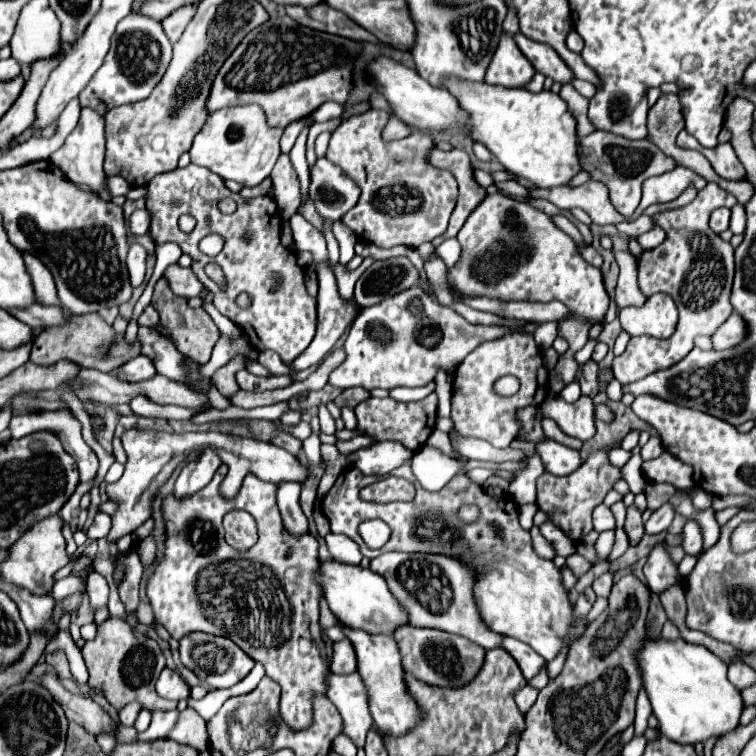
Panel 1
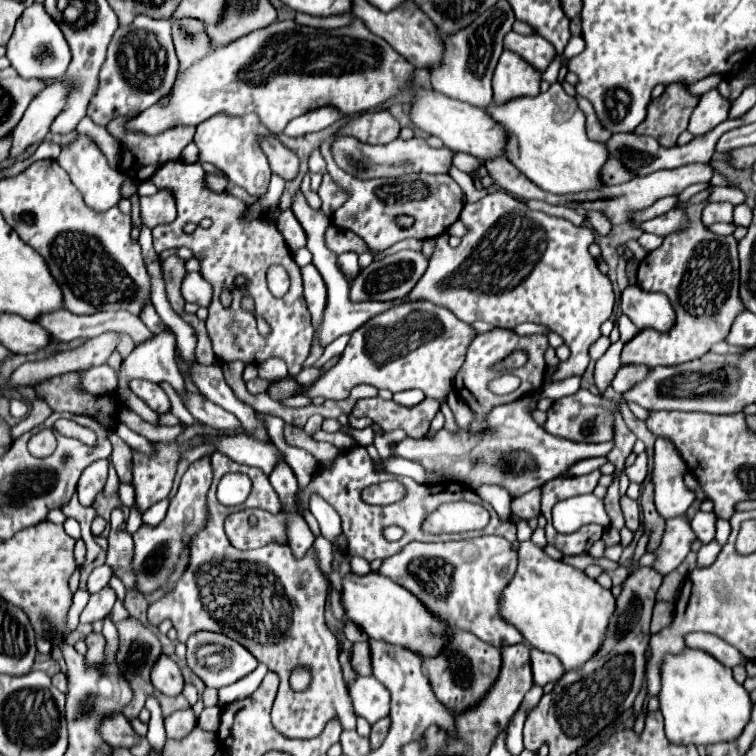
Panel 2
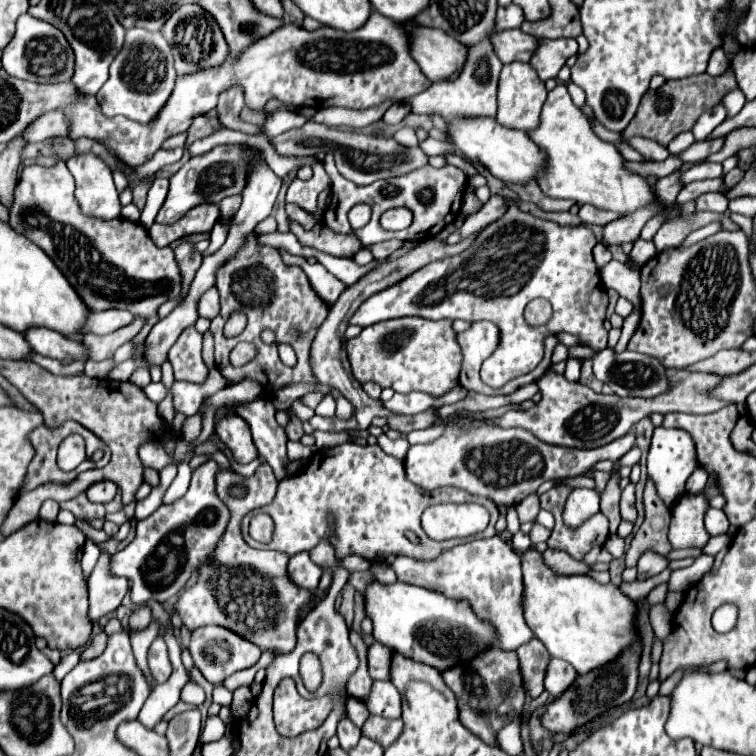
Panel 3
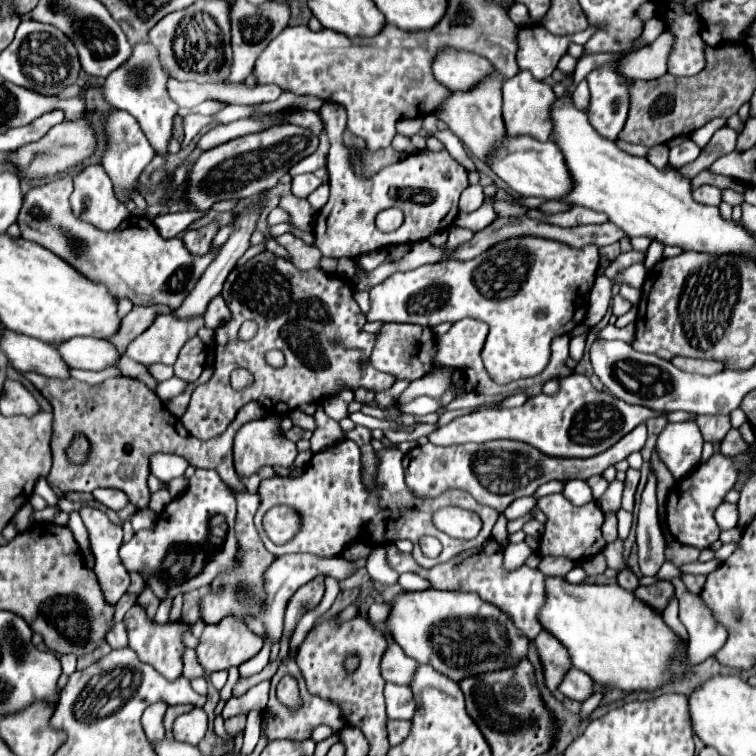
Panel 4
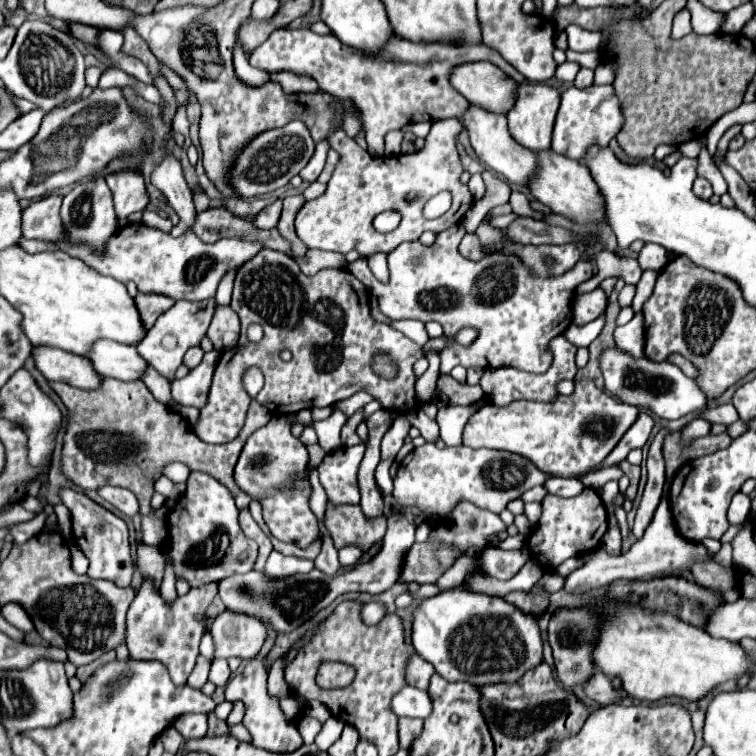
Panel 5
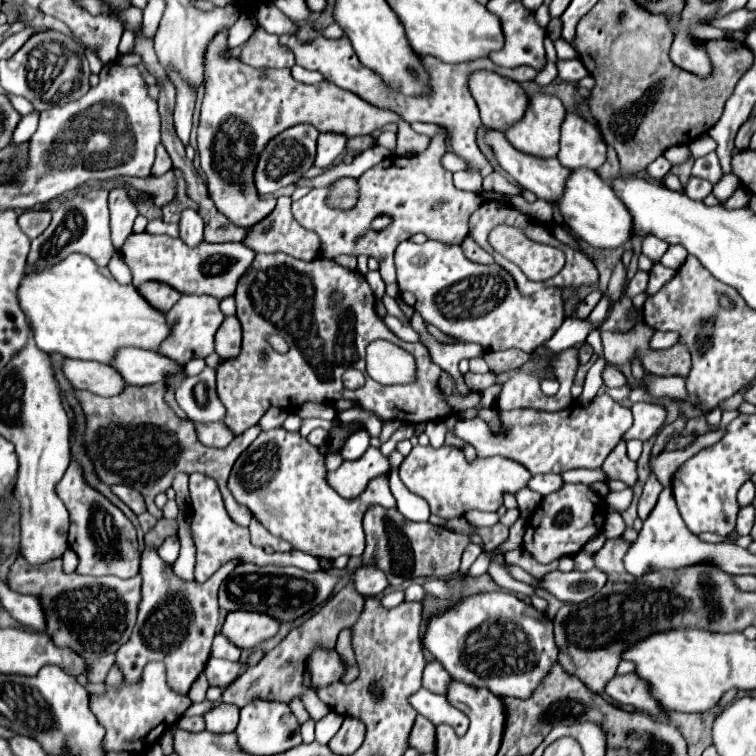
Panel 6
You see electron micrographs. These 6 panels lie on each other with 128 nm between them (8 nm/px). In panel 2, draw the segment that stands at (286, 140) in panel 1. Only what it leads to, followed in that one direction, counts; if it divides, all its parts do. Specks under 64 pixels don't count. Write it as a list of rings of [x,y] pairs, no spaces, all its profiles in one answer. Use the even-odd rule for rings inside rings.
[[[324,106],[324,108],[318,108],[318,110],[312,110],[308,114],[302,114],[300,118],[294,118],[290,120],[283,133],[286,136],[292,136],[292,138],[298,138],[298,136],[304,136],[304,134],[310,134],[310,132],[318,132],[326,126],[332,126],[334,122],[346,118],[344,112],[336,110],[336,108],[330,108],[330,106]]]

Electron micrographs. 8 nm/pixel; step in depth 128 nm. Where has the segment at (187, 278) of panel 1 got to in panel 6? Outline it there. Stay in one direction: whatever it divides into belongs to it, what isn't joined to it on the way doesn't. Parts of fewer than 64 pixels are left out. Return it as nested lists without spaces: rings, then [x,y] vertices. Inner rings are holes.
[[[224,318],[222,326],[216,332],[216,352],[222,360],[238,356],[242,344],[242,330],[238,318]]]

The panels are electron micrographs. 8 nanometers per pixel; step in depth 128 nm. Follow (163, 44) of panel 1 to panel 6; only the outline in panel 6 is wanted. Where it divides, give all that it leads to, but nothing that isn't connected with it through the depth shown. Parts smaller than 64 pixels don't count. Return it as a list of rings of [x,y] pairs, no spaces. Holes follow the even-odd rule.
[[[184,210],[180,218],[180,238],[190,246],[204,242],[204,220],[196,210]]]

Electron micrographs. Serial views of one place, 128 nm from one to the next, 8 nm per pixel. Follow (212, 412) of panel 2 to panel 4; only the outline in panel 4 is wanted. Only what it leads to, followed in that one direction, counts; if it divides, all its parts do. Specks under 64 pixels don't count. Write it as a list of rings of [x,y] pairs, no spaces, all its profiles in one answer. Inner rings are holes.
[[[268,414],[266,418],[260,420],[252,420],[248,424],[244,424],[236,438],[234,438],[234,468],[238,476],[252,476],[256,474],[260,468],[264,466],[282,466],[282,468],[290,468],[298,456],[298,448],[292,440],[288,440],[286,436],[282,436],[282,426],[280,426],[280,418]]]

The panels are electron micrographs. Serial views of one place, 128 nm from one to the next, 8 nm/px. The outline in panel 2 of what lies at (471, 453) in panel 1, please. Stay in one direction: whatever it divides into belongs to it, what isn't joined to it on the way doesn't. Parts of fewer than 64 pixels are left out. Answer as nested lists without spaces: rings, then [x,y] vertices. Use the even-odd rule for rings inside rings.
[[[430,302],[400,304],[360,326],[352,334],[338,364],[328,370],[316,384],[312,384],[312,388],[298,384],[292,376],[286,376],[268,388],[268,396],[276,402],[284,402],[286,398],[296,394],[304,394],[308,398],[324,396],[332,400],[346,400],[350,396],[350,390],[358,384],[372,384],[378,390],[386,388],[390,392],[418,388],[428,398],[436,398],[442,404],[442,412],[446,416],[444,428],[456,430],[452,410],[446,404],[446,396],[452,390],[456,372],[466,360],[466,348],[472,342],[474,334],[476,332],[470,328],[470,324],[458,320],[446,308],[438,308]]]

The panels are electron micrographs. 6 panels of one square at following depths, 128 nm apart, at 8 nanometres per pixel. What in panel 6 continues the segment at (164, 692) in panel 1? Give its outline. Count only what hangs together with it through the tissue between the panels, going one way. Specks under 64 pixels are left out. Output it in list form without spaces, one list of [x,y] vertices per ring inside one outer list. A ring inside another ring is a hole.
[[[144,546],[140,566],[142,602],[138,606],[138,620],[130,640],[122,644],[116,652],[116,664],[126,684],[134,684],[136,680],[140,680],[142,670],[148,662],[160,660],[166,664],[168,686],[176,694],[188,694],[194,680],[206,668],[212,640],[218,632],[218,588],[238,564],[240,560],[230,560],[228,564],[222,564],[222,568],[218,568],[210,576],[210,580],[200,584],[196,580],[182,580],[180,576],[176,576],[174,568],[160,560],[156,548]]]

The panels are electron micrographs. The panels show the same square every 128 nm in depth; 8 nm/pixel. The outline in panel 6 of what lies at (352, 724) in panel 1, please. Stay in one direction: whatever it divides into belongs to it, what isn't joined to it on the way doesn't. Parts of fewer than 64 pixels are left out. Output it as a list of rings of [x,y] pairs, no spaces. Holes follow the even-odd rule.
[[[422,688],[410,696],[410,704],[416,708],[418,714],[426,716],[430,722],[452,726],[458,736],[464,736],[468,730],[468,716],[464,716],[458,708],[452,708],[446,696]]]

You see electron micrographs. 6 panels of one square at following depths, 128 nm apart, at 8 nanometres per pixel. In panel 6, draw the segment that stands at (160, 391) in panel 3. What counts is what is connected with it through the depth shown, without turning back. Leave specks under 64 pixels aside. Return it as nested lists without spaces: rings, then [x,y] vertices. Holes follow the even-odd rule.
[[[206,368],[198,376],[186,378],[176,388],[176,402],[192,422],[210,424],[224,420],[224,404],[216,392],[216,372]]]

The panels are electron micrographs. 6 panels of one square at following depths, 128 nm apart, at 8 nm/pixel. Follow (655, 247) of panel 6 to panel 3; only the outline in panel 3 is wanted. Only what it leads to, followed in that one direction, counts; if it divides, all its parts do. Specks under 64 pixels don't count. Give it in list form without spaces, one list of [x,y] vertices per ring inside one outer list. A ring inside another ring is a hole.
[[[612,260],[602,270],[602,282],[608,288],[614,288],[620,296],[628,298],[640,310],[640,274],[630,268],[628,262]]]

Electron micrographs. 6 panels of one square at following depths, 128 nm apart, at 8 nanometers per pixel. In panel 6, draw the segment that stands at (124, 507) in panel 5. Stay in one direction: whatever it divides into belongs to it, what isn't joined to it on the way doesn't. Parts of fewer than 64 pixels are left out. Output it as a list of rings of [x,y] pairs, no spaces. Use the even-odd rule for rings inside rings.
[[[112,486],[112,492],[114,492],[124,504],[128,504],[136,514],[146,512],[144,498],[142,498],[140,492],[136,492],[134,488],[128,488],[128,486]]]

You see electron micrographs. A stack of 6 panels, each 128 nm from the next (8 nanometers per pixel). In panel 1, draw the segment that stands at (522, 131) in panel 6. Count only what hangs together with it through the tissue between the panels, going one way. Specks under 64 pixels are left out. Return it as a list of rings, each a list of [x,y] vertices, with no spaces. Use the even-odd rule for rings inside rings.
[[[502,36],[486,72],[486,84],[504,88],[524,88],[536,70],[510,36]]]

